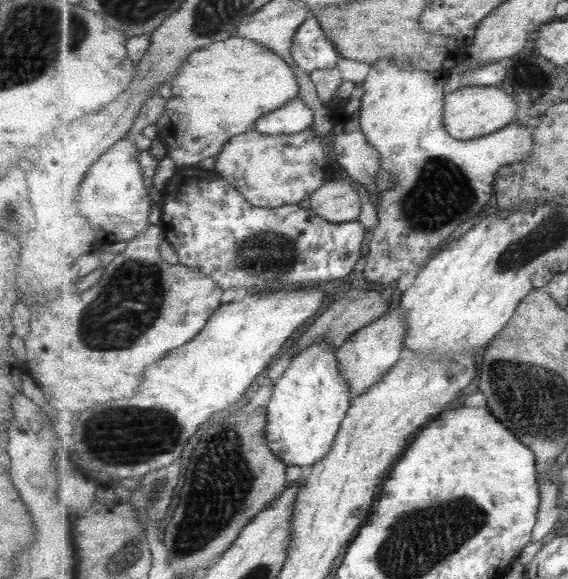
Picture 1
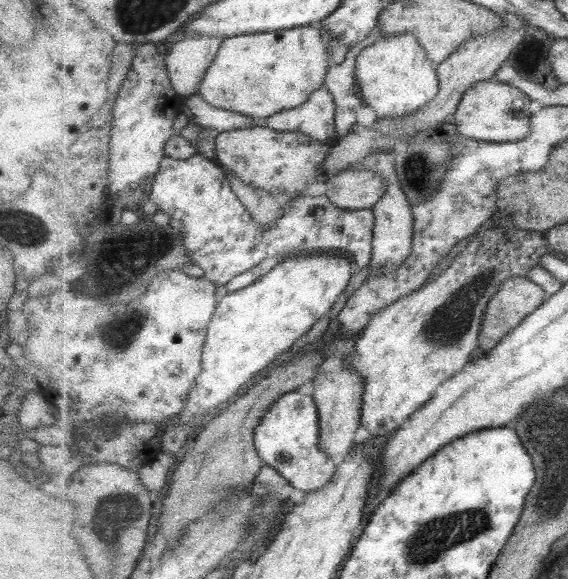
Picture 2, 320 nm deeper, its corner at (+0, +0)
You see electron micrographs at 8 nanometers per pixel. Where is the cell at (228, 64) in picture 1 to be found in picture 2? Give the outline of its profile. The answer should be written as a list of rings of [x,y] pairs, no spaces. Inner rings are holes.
[[[319,25],[245,34],[224,39],[218,55],[199,85],[199,96],[215,108],[243,113],[263,121],[280,112],[293,112],[326,85],[331,52]]]

